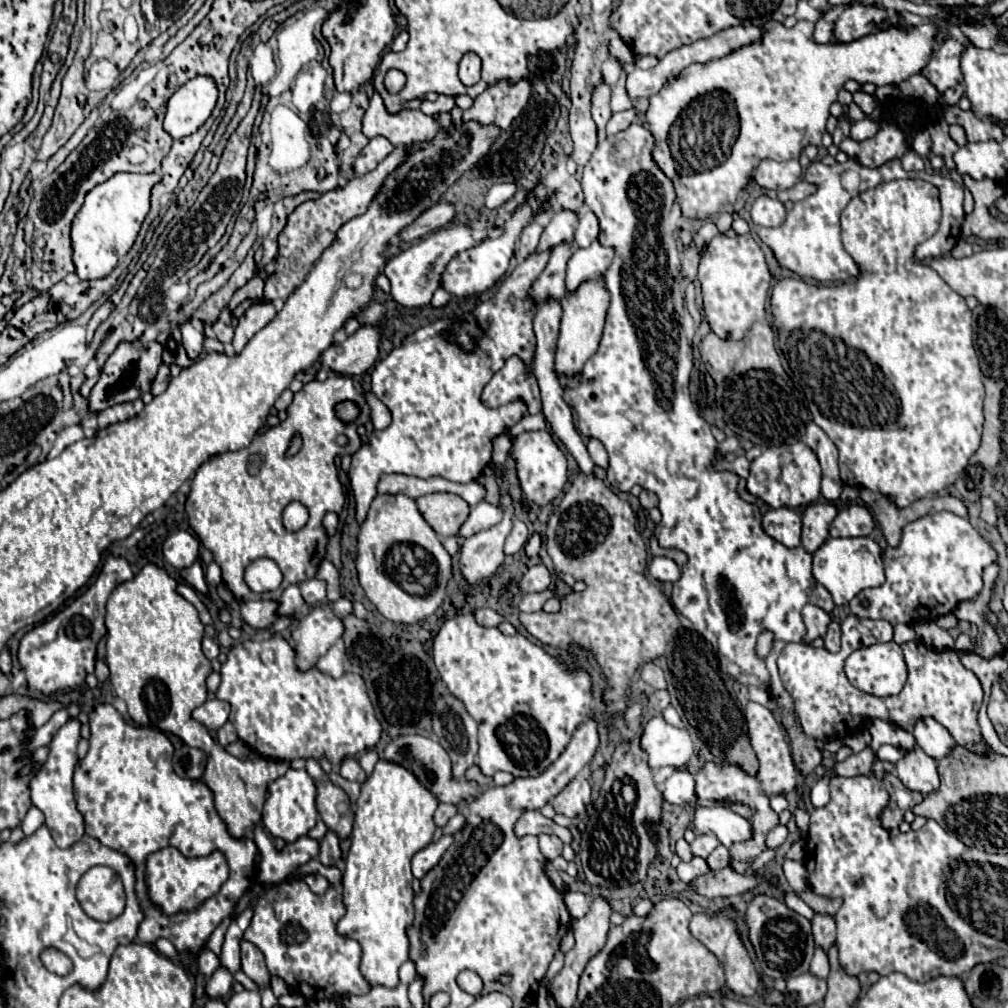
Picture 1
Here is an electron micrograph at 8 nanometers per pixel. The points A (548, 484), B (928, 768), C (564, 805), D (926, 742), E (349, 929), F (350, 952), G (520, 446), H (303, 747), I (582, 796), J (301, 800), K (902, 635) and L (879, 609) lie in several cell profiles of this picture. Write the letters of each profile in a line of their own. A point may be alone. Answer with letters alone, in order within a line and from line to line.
A G
B
C I
D
E
F
H
J
K
L

